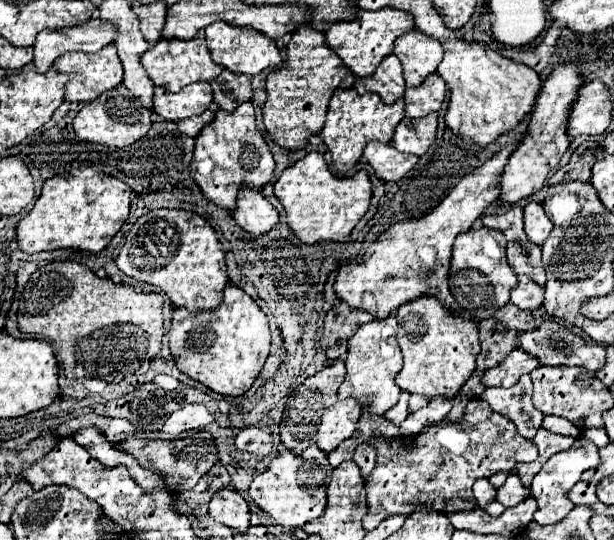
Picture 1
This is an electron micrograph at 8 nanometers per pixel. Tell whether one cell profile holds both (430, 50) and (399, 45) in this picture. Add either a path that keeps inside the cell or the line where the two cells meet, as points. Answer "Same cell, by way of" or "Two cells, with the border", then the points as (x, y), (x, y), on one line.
Same cell, by way of (414, 51)

